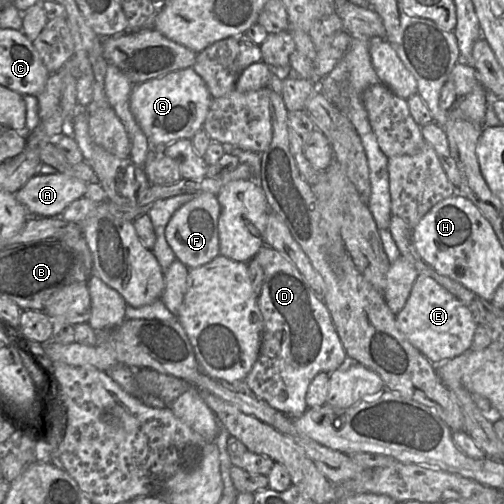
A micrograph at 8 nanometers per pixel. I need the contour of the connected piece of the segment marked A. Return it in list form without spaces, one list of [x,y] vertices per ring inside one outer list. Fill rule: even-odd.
[[[63,172],[35,174],[16,193],[30,216],[57,217],[74,200],[84,196],[88,183]]]

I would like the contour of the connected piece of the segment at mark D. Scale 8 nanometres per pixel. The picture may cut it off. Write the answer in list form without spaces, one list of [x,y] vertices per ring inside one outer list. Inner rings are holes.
[[[263,244],[256,255],[264,277],[257,302],[263,318],[258,357],[244,379],[247,386],[260,399],[290,418],[301,416],[307,409],[306,393],[312,379],[320,372],[331,373],[348,363],[347,354],[338,336],[330,313],[295,265],[274,248]]]

